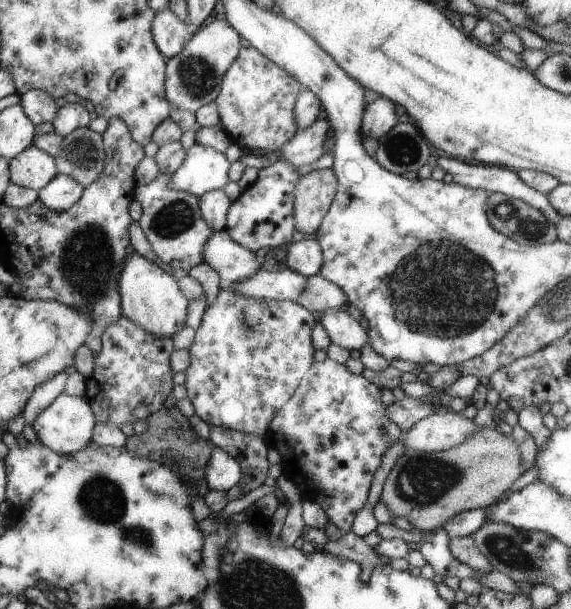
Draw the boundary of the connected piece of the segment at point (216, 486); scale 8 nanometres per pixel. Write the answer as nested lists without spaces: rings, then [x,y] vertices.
[[[213,447],[205,467],[205,478],[210,490],[228,491],[242,477],[241,465],[223,449]]]

